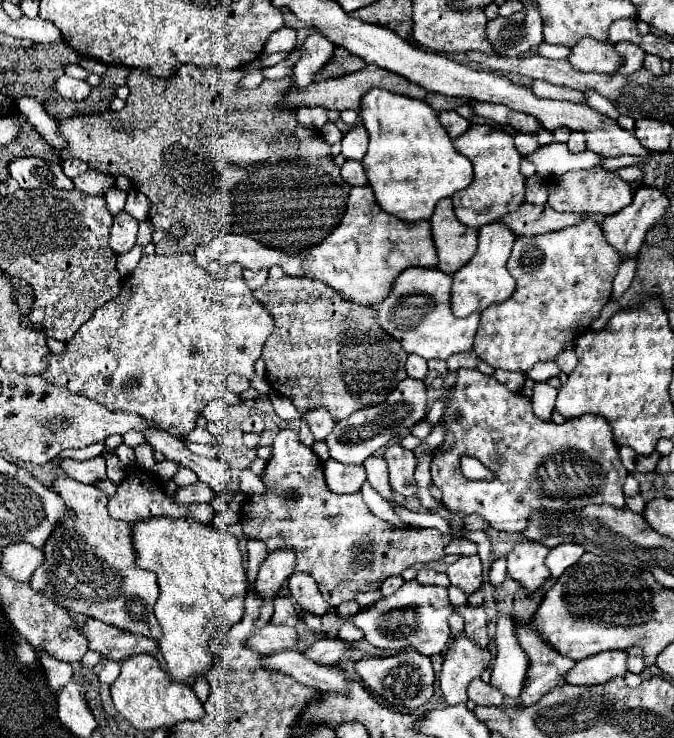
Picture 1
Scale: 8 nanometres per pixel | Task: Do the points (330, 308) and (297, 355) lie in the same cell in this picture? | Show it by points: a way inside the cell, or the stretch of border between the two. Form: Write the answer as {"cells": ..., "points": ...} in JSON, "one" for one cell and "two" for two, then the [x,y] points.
{"cells":"one","points":[[312,321],[302,346]]}

